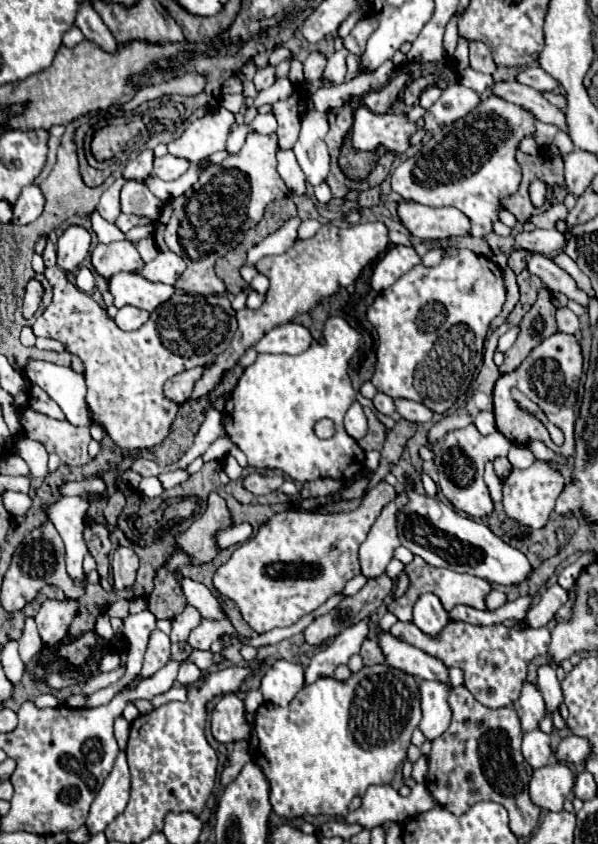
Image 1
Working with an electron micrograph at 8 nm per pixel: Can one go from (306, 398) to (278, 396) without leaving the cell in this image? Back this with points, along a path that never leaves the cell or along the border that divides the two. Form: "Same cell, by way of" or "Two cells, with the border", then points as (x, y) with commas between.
Same cell, by way of (288, 400)

